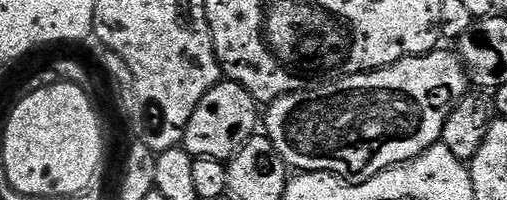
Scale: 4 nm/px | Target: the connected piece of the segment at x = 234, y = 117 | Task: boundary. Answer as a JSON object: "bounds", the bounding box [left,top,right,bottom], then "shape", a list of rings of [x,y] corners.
{"bounds":[182,81,261,161],"shape":[[[220,81],[193,109],[193,117],[183,131],[182,146],[195,159],[229,161],[256,134],[258,123],[260,126],[261,107],[257,100],[239,83]]]}

